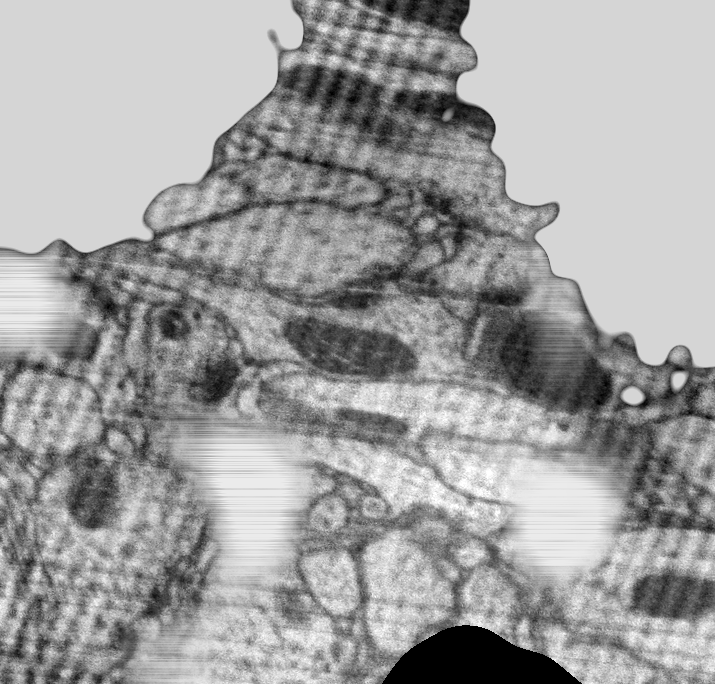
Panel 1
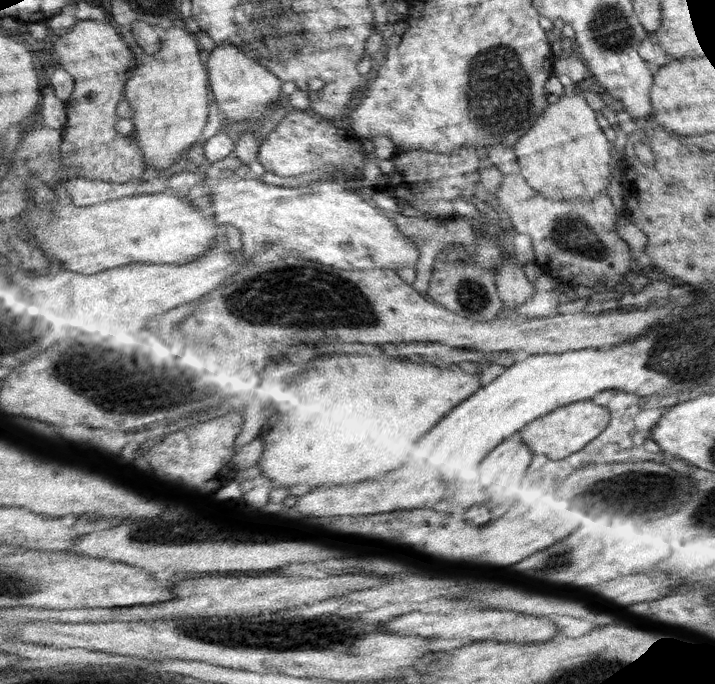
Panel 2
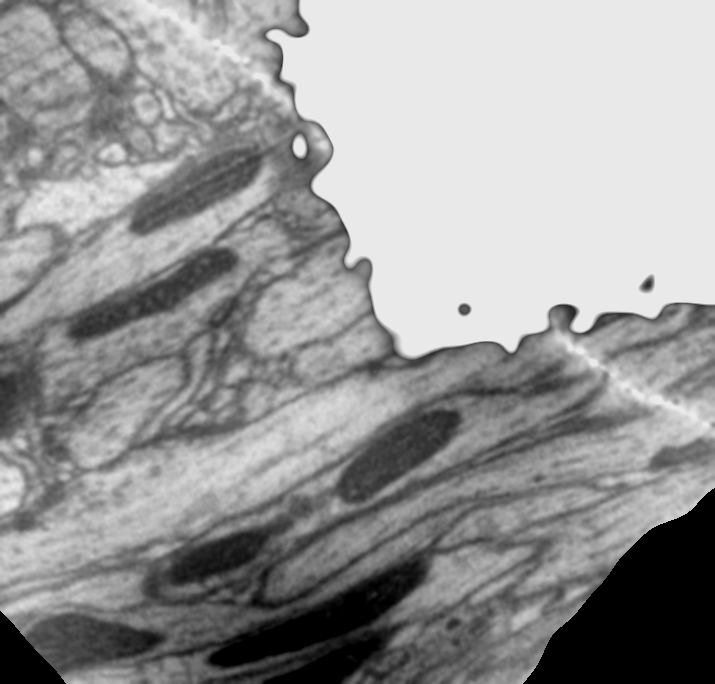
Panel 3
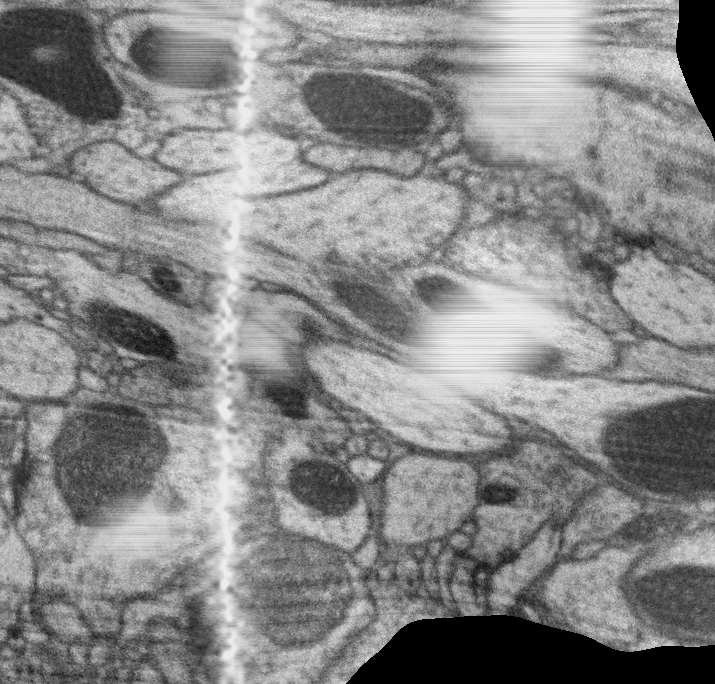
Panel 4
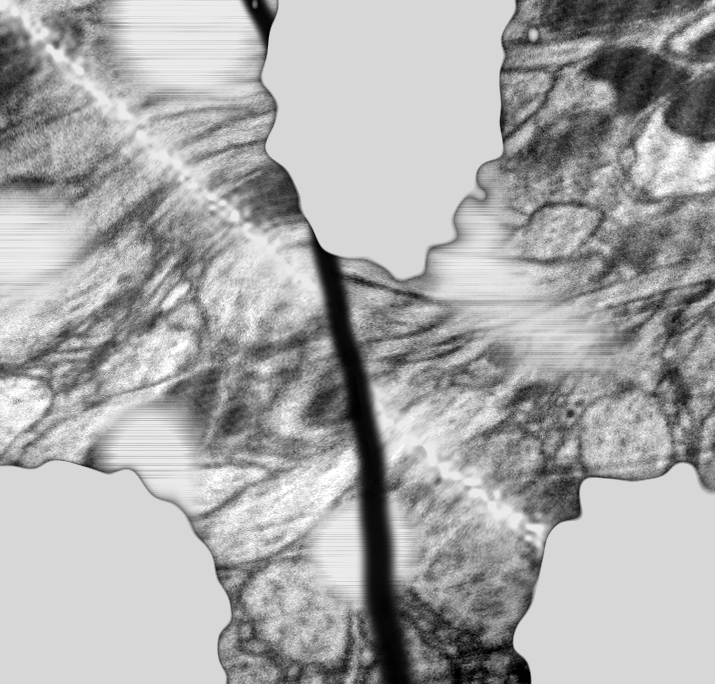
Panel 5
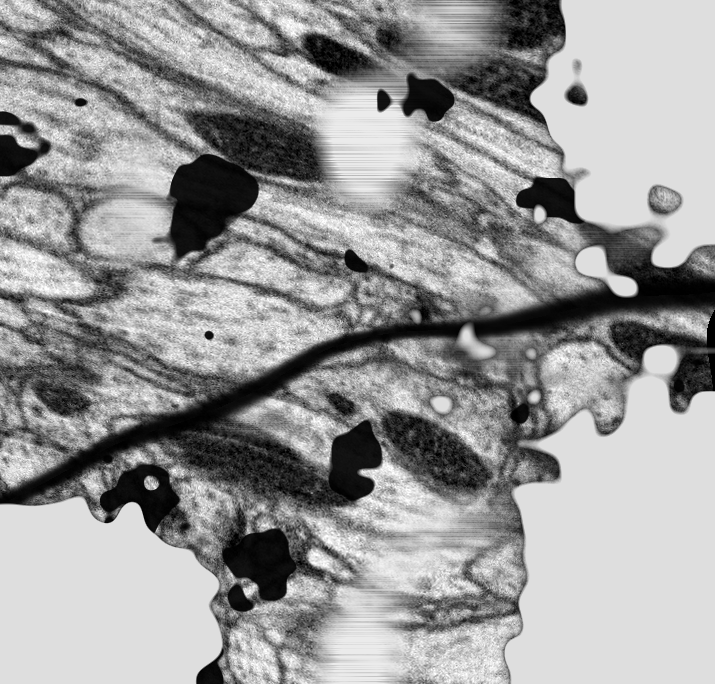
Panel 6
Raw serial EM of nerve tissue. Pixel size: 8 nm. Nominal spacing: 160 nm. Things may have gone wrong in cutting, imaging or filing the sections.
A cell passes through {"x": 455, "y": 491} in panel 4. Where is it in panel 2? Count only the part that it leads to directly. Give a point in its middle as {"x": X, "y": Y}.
{"x": 169, "y": 96}

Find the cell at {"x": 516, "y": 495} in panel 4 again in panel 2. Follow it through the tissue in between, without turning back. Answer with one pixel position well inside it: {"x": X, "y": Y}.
{"x": 99, "y": 61}

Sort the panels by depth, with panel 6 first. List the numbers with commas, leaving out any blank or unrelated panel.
6, 3, 1, 2, 5, 4

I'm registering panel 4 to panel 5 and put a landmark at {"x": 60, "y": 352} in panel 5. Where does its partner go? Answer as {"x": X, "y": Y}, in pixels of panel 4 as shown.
{"x": 587, "y": 226}

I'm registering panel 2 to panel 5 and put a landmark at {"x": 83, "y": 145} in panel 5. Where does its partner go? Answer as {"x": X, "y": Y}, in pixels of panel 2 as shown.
{"x": 184, "y": 608}

